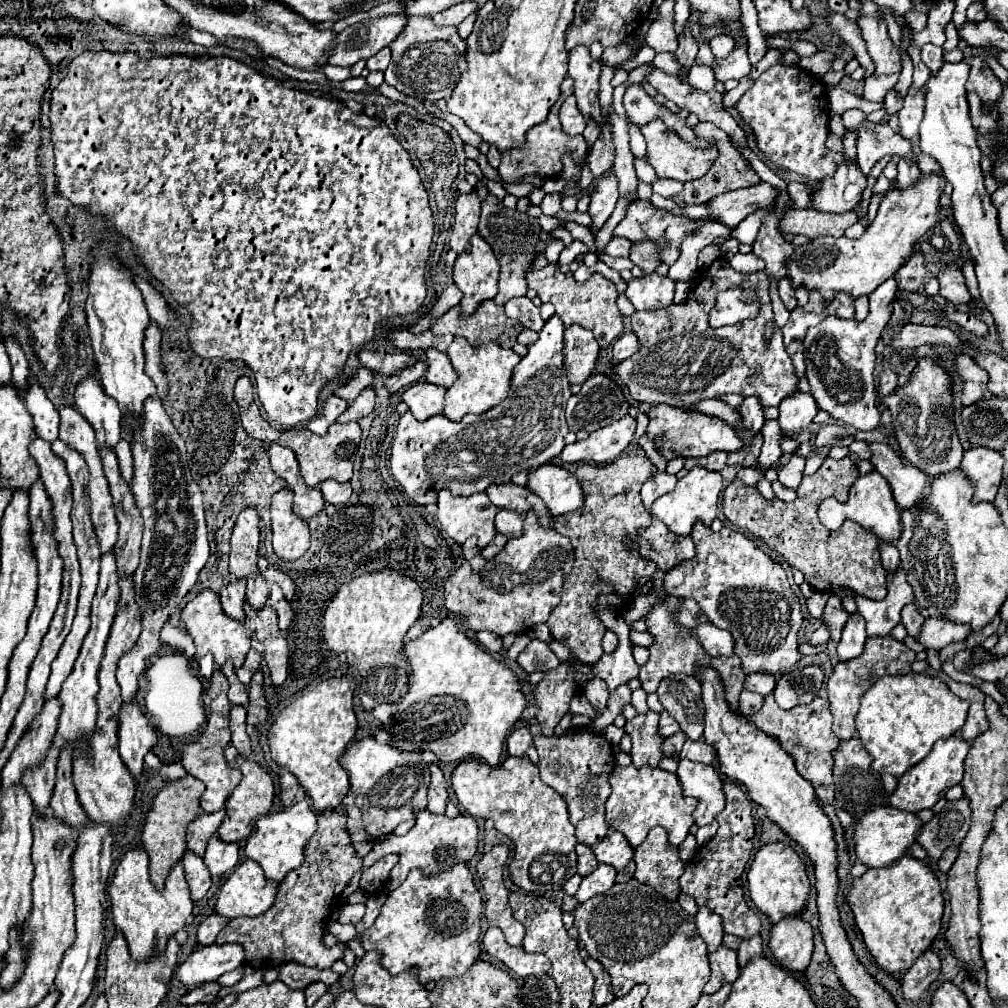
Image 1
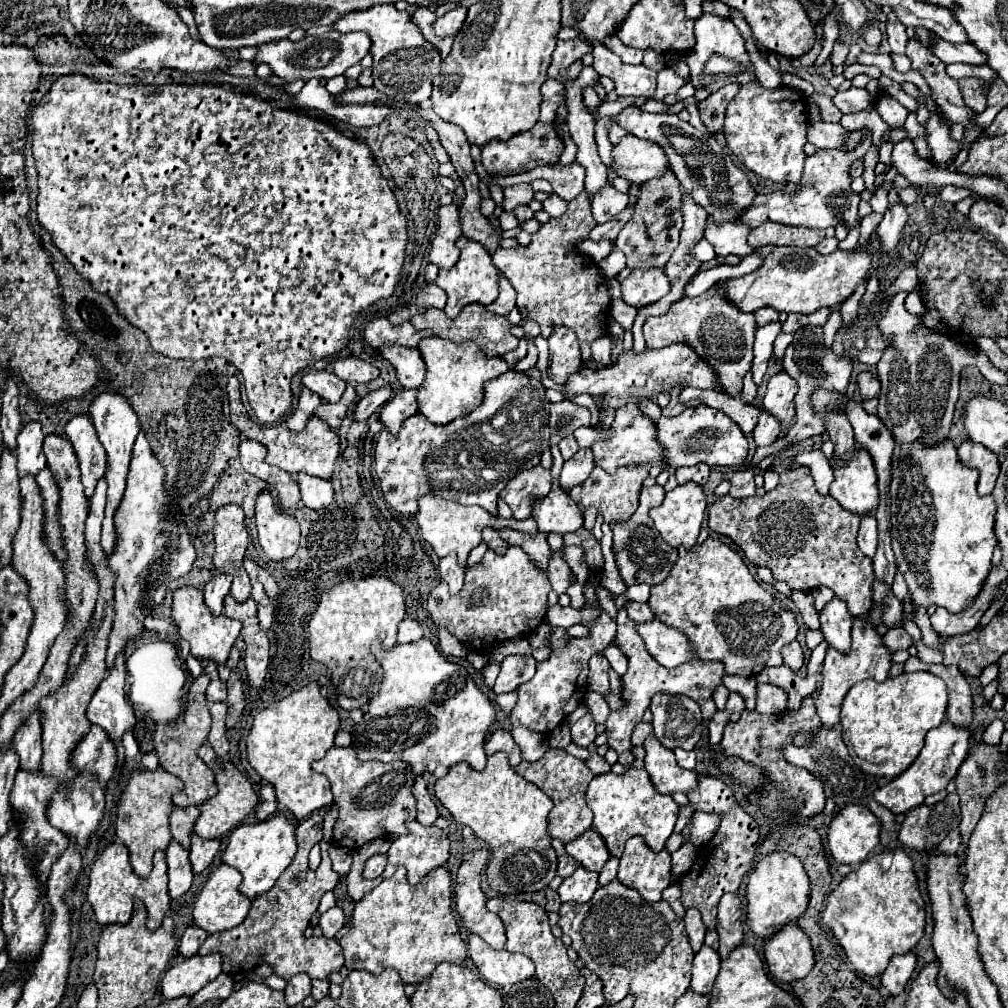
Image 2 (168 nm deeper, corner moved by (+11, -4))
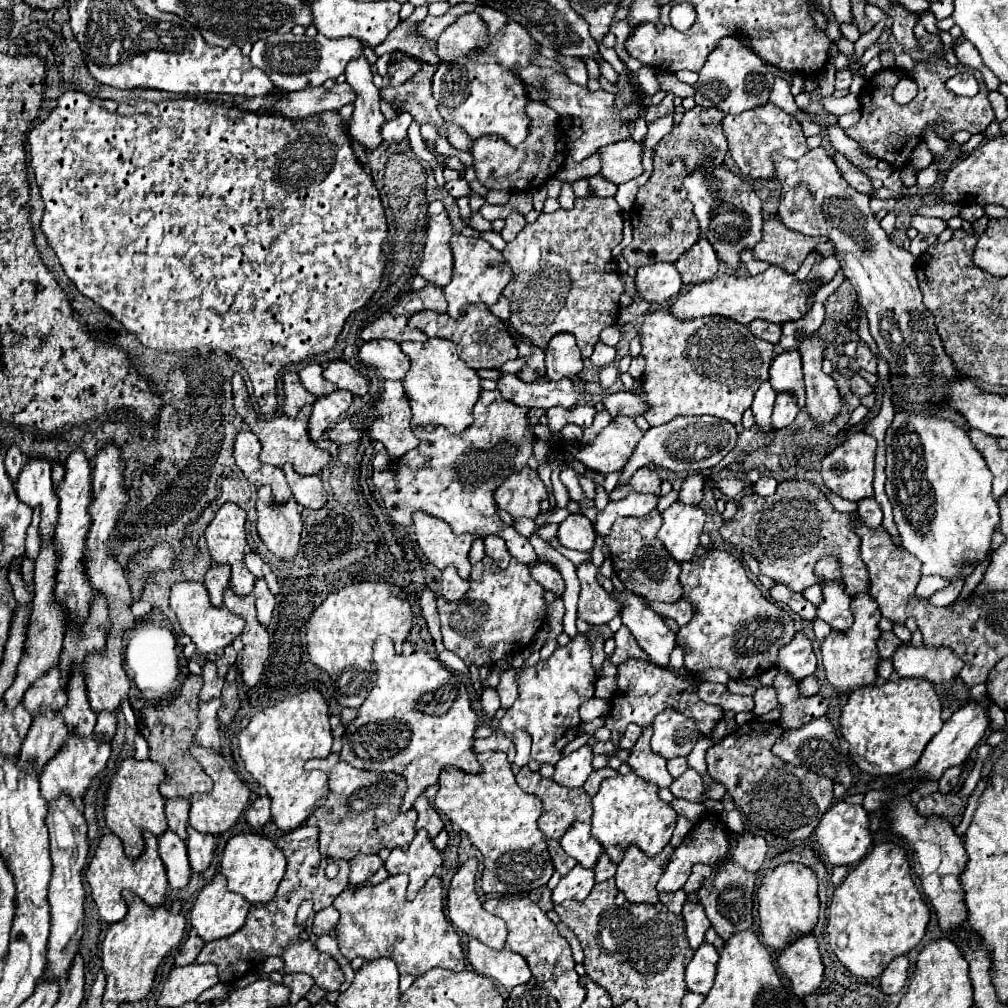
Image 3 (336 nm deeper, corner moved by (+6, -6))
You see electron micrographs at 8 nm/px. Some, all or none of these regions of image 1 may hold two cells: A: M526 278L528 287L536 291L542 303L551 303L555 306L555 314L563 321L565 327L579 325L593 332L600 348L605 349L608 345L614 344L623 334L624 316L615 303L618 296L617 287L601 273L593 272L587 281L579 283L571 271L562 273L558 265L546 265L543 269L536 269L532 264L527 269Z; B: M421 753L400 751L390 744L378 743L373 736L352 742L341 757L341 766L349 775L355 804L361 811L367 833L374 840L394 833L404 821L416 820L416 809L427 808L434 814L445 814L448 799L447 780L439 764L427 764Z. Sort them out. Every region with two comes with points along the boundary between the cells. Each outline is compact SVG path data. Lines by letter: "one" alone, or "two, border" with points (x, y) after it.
A: one
B: two, border (428, 764), (429, 783), (426, 807)

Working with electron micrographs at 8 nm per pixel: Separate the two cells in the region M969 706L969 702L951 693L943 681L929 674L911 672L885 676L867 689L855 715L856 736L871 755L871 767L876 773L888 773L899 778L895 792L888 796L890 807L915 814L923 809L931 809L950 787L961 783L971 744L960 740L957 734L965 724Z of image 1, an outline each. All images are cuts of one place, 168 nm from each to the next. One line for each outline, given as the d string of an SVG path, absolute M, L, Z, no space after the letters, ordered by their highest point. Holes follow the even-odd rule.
M911 672L907 675L881 677L861 698L855 715L856 736L871 755L871 767L876 773L888 773L900 778L925 759L940 740L947 740L960 732L967 719L969 706L969 702L951 693L943 681L929 674Z
M958 735L940 740L925 759L919 761L910 772L905 772L899 778L899 785L895 792L888 796L888 805L915 814L923 809L934 807L933 805L946 795L950 787L960 784L963 780L964 762L970 748L970 742L960 740Z

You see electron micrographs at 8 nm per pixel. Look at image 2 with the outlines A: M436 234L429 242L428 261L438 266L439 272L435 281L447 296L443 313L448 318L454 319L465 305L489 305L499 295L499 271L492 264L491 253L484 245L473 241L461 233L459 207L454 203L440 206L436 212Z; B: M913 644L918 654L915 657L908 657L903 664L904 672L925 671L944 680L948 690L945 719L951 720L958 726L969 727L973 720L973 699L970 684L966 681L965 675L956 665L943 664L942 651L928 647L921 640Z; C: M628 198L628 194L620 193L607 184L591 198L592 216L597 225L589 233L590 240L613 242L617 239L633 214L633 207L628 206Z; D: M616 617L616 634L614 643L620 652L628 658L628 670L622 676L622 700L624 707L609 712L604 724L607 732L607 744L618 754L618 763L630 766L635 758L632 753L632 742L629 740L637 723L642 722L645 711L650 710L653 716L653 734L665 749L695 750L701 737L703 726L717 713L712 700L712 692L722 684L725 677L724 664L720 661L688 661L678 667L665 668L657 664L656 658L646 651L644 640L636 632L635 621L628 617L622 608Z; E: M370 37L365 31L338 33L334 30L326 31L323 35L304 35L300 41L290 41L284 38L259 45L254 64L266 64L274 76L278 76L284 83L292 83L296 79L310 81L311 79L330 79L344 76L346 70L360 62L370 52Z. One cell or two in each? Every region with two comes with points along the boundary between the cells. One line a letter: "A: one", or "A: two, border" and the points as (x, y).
A: two, border (462, 235), (455, 240), (459, 250), (457, 260), (449, 269), (439, 270)
B: two, border (917, 655), (924, 662), (942, 664)
C: two, border (627, 206), (612, 218), (597, 224)
D: two, border (649, 709), (651, 699), (659, 692), (683, 694), (690, 697), (697, 704), (704, 723)
E: one

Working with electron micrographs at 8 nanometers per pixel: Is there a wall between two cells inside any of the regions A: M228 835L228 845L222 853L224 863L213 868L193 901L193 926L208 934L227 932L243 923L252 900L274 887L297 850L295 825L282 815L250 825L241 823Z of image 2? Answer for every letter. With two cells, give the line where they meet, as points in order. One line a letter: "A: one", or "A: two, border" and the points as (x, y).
A: two, border (223, 864), (228, 864), (239, 872), (240, 882), (237, 885), (238, 891), (251, 900)

